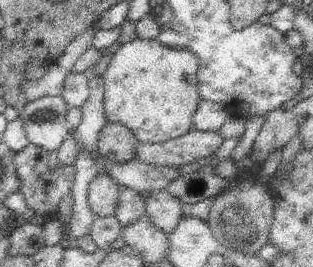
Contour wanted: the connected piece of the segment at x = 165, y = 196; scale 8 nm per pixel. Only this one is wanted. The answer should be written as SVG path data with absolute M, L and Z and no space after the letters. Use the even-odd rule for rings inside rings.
M166 189L151 192L145 199L145 215L148 215L150 223L168 235L180 223L182 207L180 199L176 195L170 195Z

